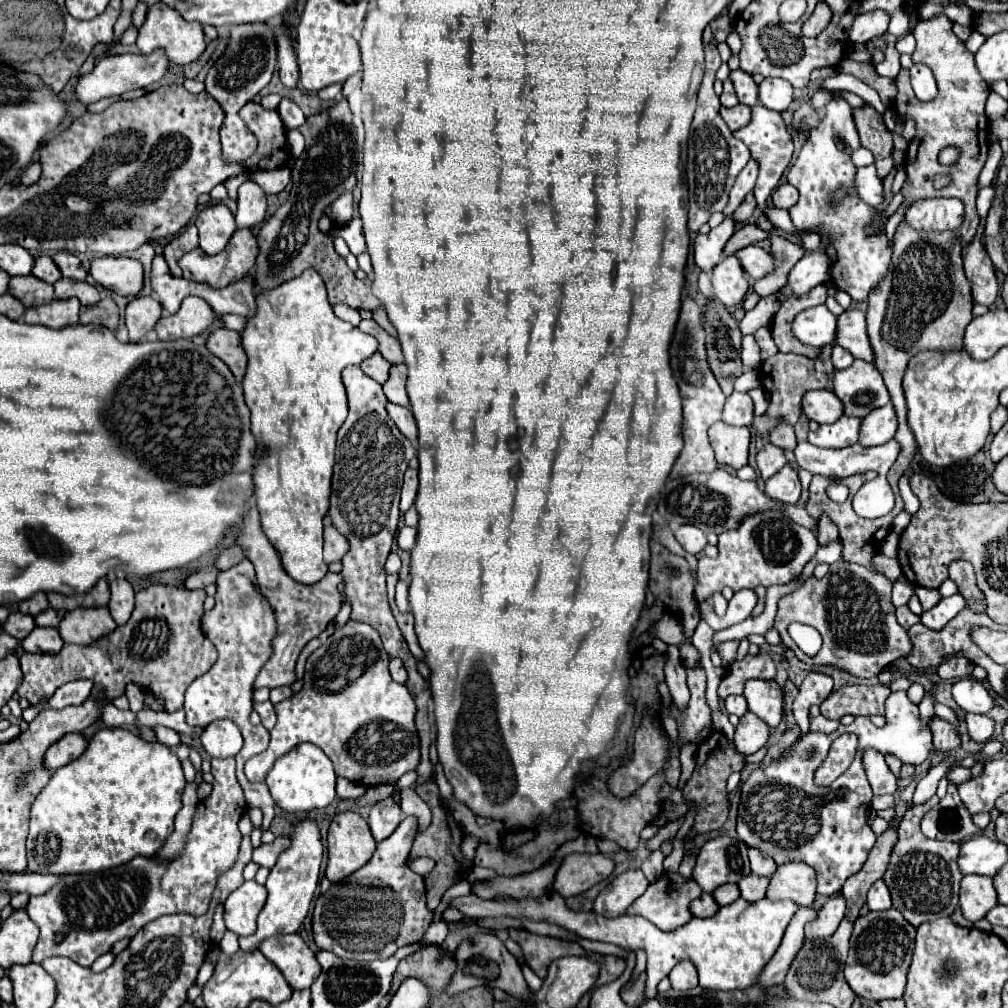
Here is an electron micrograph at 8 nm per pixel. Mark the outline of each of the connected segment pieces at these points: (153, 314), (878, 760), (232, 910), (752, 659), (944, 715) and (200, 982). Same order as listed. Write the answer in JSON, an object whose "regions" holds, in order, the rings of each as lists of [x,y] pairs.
{"regions":[[[[152,296],[134,298],[126,306],[126,328],[130,332],[130,342],[140,342],[156,326],[162,316],[162,306]]],[[[866,750],[864,752],[864,766],[866,766],[866,774],[868,774],[868,780],[870,780],[874,796],[896,794],[898,780],[890,772],[890,768],[888,768],[888,764],[886,764],[882,754],[878,754],[876,750]]],[[[256,880],[244,882],[224,902],[226,928],[238,936],[250,936],[256,932],[256,916],[264,908],[266,888]]],[[[746,654],[742,660],[736,660],[726,668],[726,674],[718,688],[718,696],[724,700],[730,694],[742,694],[746,680],[750,678],[772,680],[774,676],[776,666],[768,654],[756,654],[756,656]]],[[[936,702],[936,706],[934,706],[934,710],[936,710],[936,716],[940,718],[940,720],[946,720],[948,724],[952,724],[954,728],[958,728],[958,724],[960,724],[960,720],[956,718],[956,712],[952,710],[952,708],[948,708],[948,706],[944,706],[944,704],[940,704],[940,702]]],[[[205,961],[198,972],[195,985],[203,987],[204,984],[212,977],[214,968],[215,965],[212,964],[212,962]]]]}

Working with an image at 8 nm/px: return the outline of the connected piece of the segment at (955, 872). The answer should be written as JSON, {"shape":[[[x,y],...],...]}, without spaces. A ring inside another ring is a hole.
{"shape":[[[934,796],[930,802],[922,806],[912,806],[900,826],[898,826],[898,842],[892,848],[890,864],[884,874],[884,882],[892,894],[894,908],[902,912],[902,916],[912,924],[920,926],[922,922],[938,920],[950,916],[958,906],[958,888],[962,880],[962,872],[958,866],[960,844],[958,842],[938,842],[930,840],[922,834],[920,822],[928,810],[936,806],[940,798]]]}

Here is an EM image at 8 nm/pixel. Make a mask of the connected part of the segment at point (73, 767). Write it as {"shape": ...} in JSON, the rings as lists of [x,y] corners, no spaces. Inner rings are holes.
{"shape":[[[124,728],[96,732],[86,752],[58,768],[32,804],[30,834],[26,840],[28,870],[38,874],[88,874],[122,866],[136,856],[154,856],[174,832],[174,818],[182,806],[184,786],[180,760],[168,746],[146,742]]]}

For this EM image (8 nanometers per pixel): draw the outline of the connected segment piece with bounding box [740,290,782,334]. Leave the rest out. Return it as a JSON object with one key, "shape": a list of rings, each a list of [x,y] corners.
{"shape":[[[782,290],[776,294],[770,294],[766,298],[762,298],[752,310],[746,312],[746,316],[740,322],[740,330],[742,334],[754,334],[758,328],[768,326],[774,318],[774,314],[780,310],[782,304]]]}

